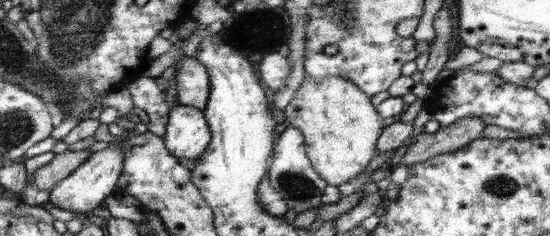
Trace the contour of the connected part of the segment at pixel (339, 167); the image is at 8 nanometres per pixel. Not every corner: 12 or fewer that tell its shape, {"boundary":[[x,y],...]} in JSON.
{"boundary":[[343,77],[304,79],[283,110],[339,187],[376,155],[382,116]]}

